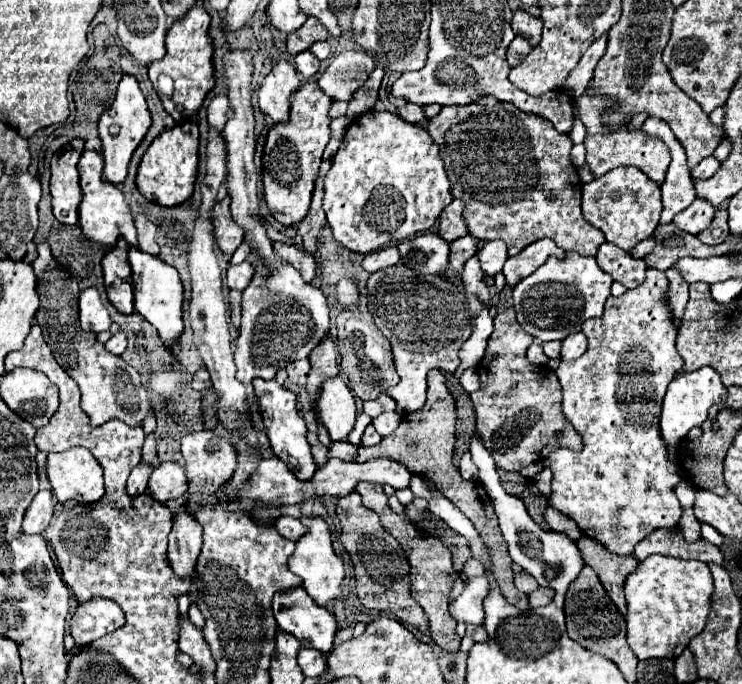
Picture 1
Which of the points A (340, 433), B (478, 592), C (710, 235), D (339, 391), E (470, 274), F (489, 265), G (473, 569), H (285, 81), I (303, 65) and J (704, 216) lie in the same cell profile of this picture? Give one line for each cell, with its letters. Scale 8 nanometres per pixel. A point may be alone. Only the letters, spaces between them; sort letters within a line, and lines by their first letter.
A D
B
C
E
F
G
H
I
J

